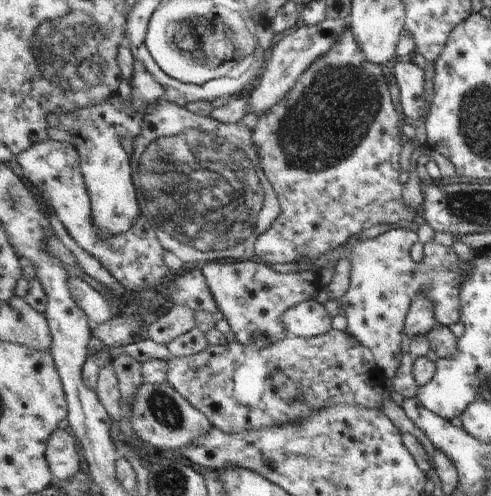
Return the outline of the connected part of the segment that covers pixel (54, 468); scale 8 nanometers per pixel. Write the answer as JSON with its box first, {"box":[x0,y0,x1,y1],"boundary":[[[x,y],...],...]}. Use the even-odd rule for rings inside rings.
{"box":[47,430,83,480],"boundary":[[[59,430],[51,436],[47,460],[51,464],[51,472],[55,474],[55,480],[71,480],[79,476],[81,472],[81,456],[83,452],[77,448],[77,438],[67,434],[65,430]]]}

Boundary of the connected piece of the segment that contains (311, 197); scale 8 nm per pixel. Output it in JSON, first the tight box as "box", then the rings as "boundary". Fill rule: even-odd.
{"box":[255,30,417,264],"boundary":[[[349,30],[343,34],[343,38],[335,44],[335,48],[319,58],[307,72],[305,76],[299,80],[299,84],[295,84],[295,88],[291,88],[291,92],[287,92],[287,96],[269,112],[259,116],[255,130],[255,144],[259,148],[259,156],[263,160],[263,168],[267,172],[267,178],[271,180],[271,184],[275,186],[275,192],[279,194],[281,206],[283,206],[283,216],[279,216],[279,220],[263,234],[259,234],[255,244],[255,258],[259,262],[265,264],[283,264],[283,262],[297,262],[301,264],[303,260],[325,260],[325,254],[331,250],[337,250],[341,246],[345,246],[353,236],[361,234],[363,230],[369,230],[373,226],[381,226],[381,224],[389,224],[389,226],[399,226],[403,222],[413,222],[413,218],[417,216],[417,212],[405,202],[405,184],[401,182],[401,152],[405,152],[405,144],[403,144],[403,134],[399,130],[399,114],[393,106],[391,94],[389,94],[389,86],[387,80],[383,76],[383,68],[379,64],[373,64],[371,60],[367,60],[363,48],[359,46],[359,40],[355,38],[355,34]]]}

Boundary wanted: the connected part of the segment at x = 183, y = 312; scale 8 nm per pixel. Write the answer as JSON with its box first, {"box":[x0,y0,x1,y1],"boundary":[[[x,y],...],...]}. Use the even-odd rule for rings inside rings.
{"box":[149,306,197,346],"boundary":[[[173,306],[169,314],[157,318],[157,322],[149,326],[149,336],[153,342],[167,346],[193,332],[197,326],[197,312],[191,306]]]}

